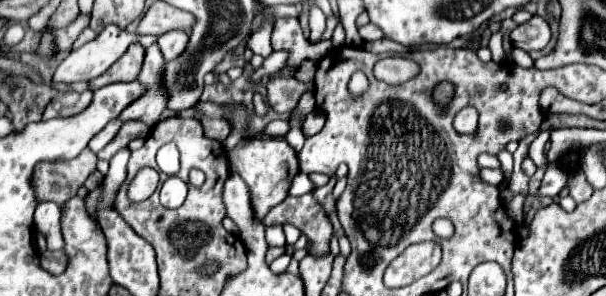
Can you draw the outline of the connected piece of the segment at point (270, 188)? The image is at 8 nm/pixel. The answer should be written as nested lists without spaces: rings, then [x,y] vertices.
[[[269,137],[269,139],[241,139],[237,147],[229,151],[229,169],[231,173],[237,173],[249,187],[251,193],[251,207],[255,213],[255,219],[261,223],[267,211],[275,205],[279,205],[289,191],[289,185],[293,177],[299,173],[299,161],[297,153],[289,147],[289,143],[283,137]]]

